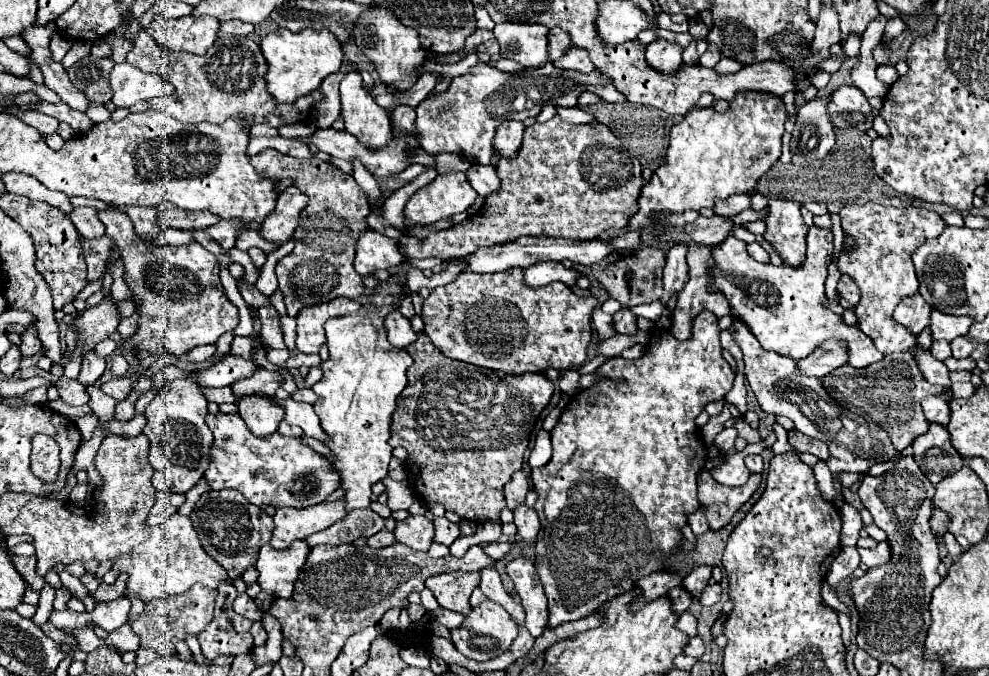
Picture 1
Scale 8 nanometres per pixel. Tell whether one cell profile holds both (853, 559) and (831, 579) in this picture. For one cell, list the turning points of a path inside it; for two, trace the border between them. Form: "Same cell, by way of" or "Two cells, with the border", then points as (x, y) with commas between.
Same cell, by way of (853, 560)

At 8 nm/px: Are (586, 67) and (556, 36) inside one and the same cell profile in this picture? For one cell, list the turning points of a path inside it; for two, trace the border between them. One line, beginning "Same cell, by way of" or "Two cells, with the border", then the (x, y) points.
Two cells, with the border (554, 62), (557, 61), (560, 57), (562, 57), (562, 55), (567, 51), (567, 48), (573, 44)

